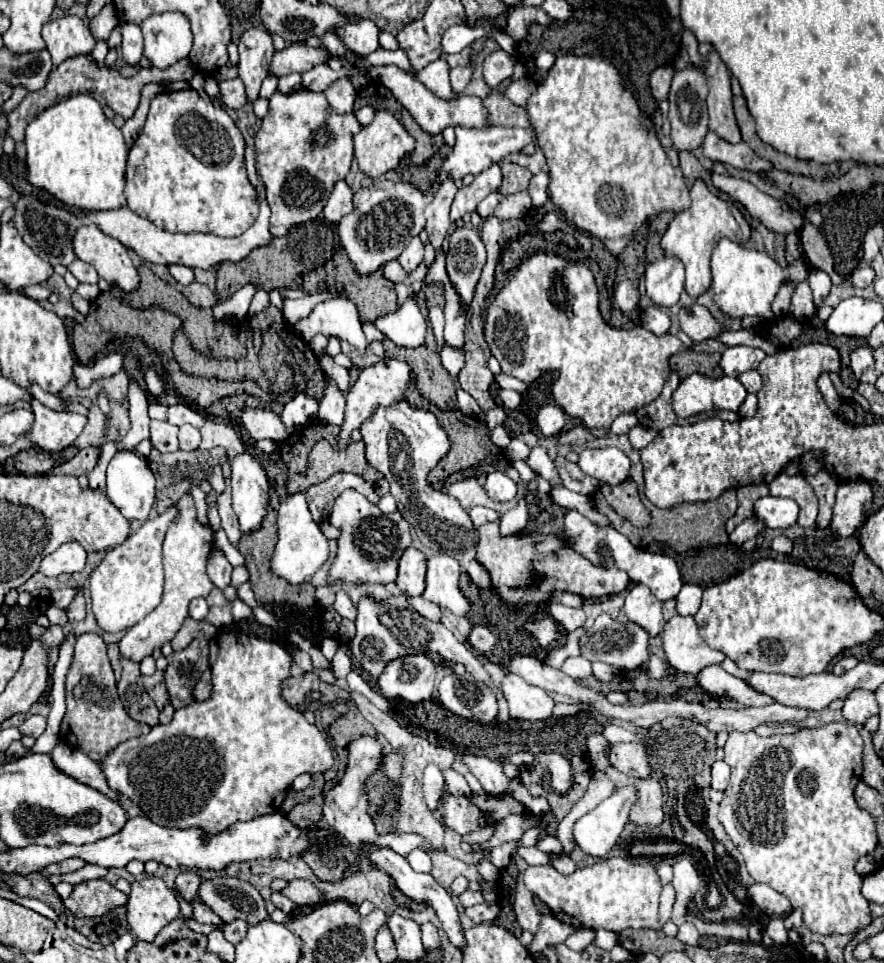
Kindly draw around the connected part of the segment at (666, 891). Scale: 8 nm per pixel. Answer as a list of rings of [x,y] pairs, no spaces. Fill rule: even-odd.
[[[666,884],[662,888],[662,896],[660,896],[660,922],[668,922],[670,920],[670,912],[672,912],[674,902],[676,902],[674,888],[672,888],[672,884]]]

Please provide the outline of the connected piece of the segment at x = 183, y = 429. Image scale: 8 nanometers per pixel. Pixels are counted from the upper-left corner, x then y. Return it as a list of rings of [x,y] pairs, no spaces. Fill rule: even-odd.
[[[190,424],[180,426],[178,438],[180,438],[180,450],[196,450],[200,444],[200,432]]]

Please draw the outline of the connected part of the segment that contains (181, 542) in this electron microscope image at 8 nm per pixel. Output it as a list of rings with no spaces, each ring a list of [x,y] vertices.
[[[184,494],[178,504],[178,516],[172,520],[168,532],[166,532],[166,540],[164,540],[164,570],[166,570],[166,582],[164,582],[164,596],[162,602],[144,618],[140,620],[136,626],[132,626],[124,638],[118,642],[120,646],[120,654],[128,660],[136,660],[142,662],[144,656],[150,656],[152,650],[160,648],[164,642],[170,642],[176,632],[180,630],[184,618],[188,616],[188,604],[192,598],[200,598],[200,596],[208,596],[210,590],[214,588],[214,584],[210,582],[208,574],[206,574],[206,564],[208,564],[208,556],[212,552],[212,528],[208,524],[202,524],[196,516],[196,506],[194,500],[188,494]]]

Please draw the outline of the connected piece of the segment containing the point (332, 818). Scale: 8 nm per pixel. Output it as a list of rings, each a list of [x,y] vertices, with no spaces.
[[[360,736],[356,740],[352,740],[348,744],[348,764],[346,764],[346,772],[342,776],[342,780],[332,786],[328,792],[326,792],[326,798],[324,798],[324,814],[322,818],[326,818],[326,824],[330,830],[334,830],[338,836],[342,836],[344,840],[348,840],[348,844],[352,848],[358,848],[362,846],[364,842],[368,844],[378,844],[378,846],[390,846],[394,848],[396,852],[400,852],[402,856],[406,856],[412,848],[422,848],[422,850],[430,850],[424,842],[422,836],[418,834],[402,834],[402,836],[394,836],[394,834],[386,834],[386,836],[380,836],[374,828],[374,822],[368,814],[368,806],[370,806],[370,800],[368,800],[368,790],[366,790],[366,780],[378,770],[380,762],[382,762],[382,744],[376,736]]]

